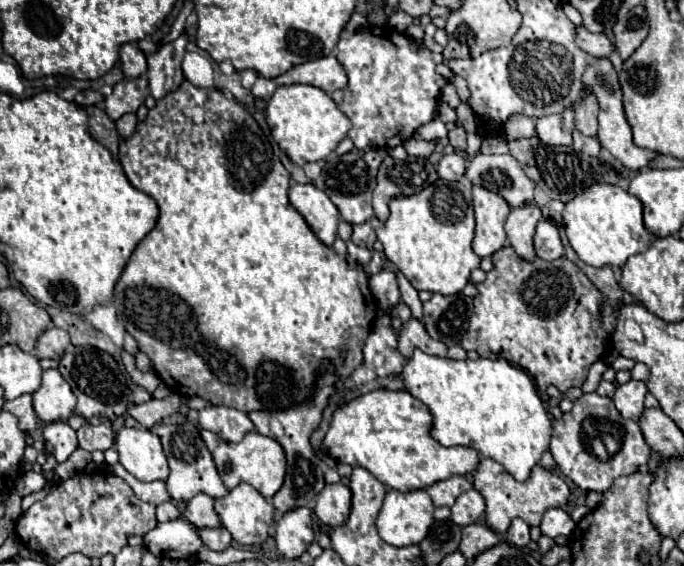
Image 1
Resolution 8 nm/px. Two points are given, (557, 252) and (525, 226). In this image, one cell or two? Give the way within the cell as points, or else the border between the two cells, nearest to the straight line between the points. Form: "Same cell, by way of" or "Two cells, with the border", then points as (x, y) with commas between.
Two cells, with the border (537, 258), (537, 255), (535, 254), (535, 247), (533, 246), (533, 236), (535, 235), (537, 224), (542, 219)

